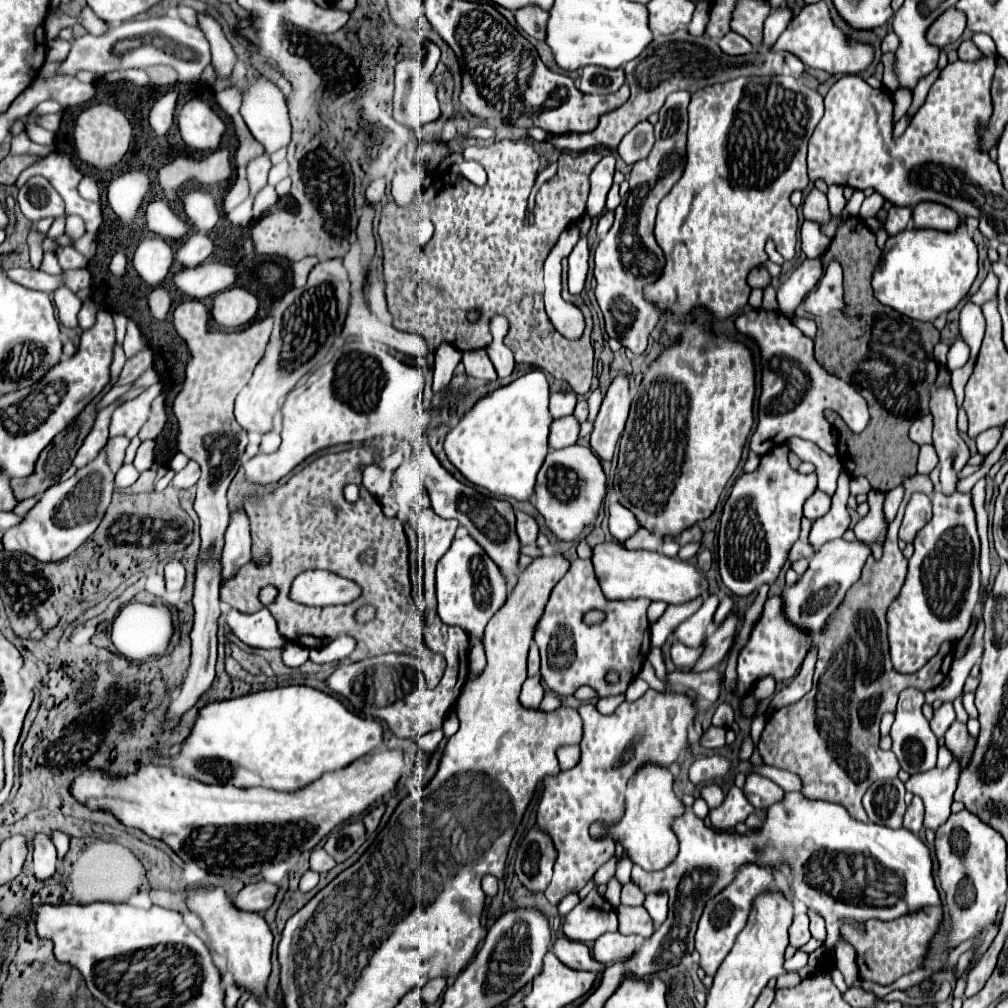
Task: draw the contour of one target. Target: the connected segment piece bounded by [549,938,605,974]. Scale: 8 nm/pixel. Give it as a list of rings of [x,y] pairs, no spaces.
[[[557,938],[549,946],[549,952],[553,952],[565,966],[573,970],[591,970],[591,972],[601,974],[601,970],[605,968],[603,964],[593,960],[591,950],[583,942],[571,942],[567,938]]]

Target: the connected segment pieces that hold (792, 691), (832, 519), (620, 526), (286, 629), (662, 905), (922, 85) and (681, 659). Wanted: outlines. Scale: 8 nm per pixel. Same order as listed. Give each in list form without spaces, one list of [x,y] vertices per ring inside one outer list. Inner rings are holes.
[[[811,650],[809,654],[807,654],[807,658],[805,658],[805,662],[803,662],[803,666],[799,668],[799,674],[797,674],[797,678],[793,678],[789,684],[785,684],[773,698],[771,698],[771,702],[769,702],[769,712],[773,712],[773,710],[779,710],[779,708],[783,708],[783,706],[787,706],[787,704],[793,704],[793,702],[797,702],[799,698],[803,698],[809,690],[811,690],[811,680],[813,680],[813,668],[815,668],[815,660],[817,660],[817,656],[815,656],[815,650]]]
[[[841,474],[837,492],[833,494],[831,510],[813,522],[809,542],[813,544],[815,550],[819,550],[823,544],[827,544],[835,538],[841,538],[845,534],[845,530],[849,528],[849,512],[845,506],[847,496],[849,496],[849,476]]]
[[[613,502],[609,506],[609,530],[617,542],[625,542],[629,536],[633,536],[639,530],[639,524],[625,506]]]
[[[365,446],[325,454],[295,472],[275,492],[263,496],[261,500],[247,500],[253,556],[257,558],[261,554],[271,554],[271,566],[241,566],[233,578],[221,582],[219,598],[243,614],[253,614],[261,610],[261,602],[257,600],[259,590],[273,584],[279,588],[279,596],[275,604],[271,604],[271,614],[283,638],[305,648],[323,648],[339,634],[351,634],[357,640],[351,660],[365,660],[387,652],[405,652],[417,658],[427,656],[427,660],[433,662],[433,668],[429,670],[435,670],[431,672],[433,676],[427,676],[427,684],[437,686],[445,670],[445,660],[437,658],[437,654],[427,648],[423,638],[423,616],[411,596],[409,544],[403,524],[397,518],[385,518],[381,502],[363,486],[357,502],[347,502],[343,496],[343,488],[347,484],[361,484],[357,464],[373,464],[375,456],[377,450]],[[313,560],[319,570],[331,570],[337,574],[338,571],[345,571],[345,578],[363,588],[361,598],[339,608],[307,608],[293,602],[289,598],[291,582],[297,574],[313,570]],[[367,604],[377,610],[375,618],[365,624],[355,622],[355,612]]]
[[[663,892],[661,894],[647,894],[643,906],[651,914],[655,926],[661,926],[663,920],[667,918],[667,894],[663,894]]]
[[[936,68],[935,70],[933,70],[933,72],[931,72],[930,74],[925,76],[925,78],[922,78],[918,82],[917,86],[913,91],[914,95],[913,95],[912,104],[906,114],[913,117],[917,113],[919,108],[924,104],[927,94],[930,90],[930,87],[938,78],[940,71],[941,70]]]
[[[673,642],[671,650],[669,650],[669,656],[671,656],[671,660],[673,660],[673,664],[677,668],[681,668],[681,666],[695,666],[695,662],[703,654],[703,648],[705,648],[705,644],[699,646],[699,648],[689,648],[689,646],[683,646],[681,642]]]

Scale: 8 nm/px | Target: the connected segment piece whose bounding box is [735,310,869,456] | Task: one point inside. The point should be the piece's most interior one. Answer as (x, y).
(795, 390)

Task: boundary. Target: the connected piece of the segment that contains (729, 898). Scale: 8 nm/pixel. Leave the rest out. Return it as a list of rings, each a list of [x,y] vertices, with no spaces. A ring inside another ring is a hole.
[[[749,862],[747,866],[739,866],[739,874],[735,874],[735,882],[731,882],[731,886],[723,888],[715,898],[707,900],[699,920],[697,934],[695,934],[695,950],[701,954],[701,968],[705,970],[707,976],[715,976],[719,964],[733,948],[737,934],[743,930],[747,922],[755,896],[771,888],[773,888],[771,872],[765,866],[755,866]]]

